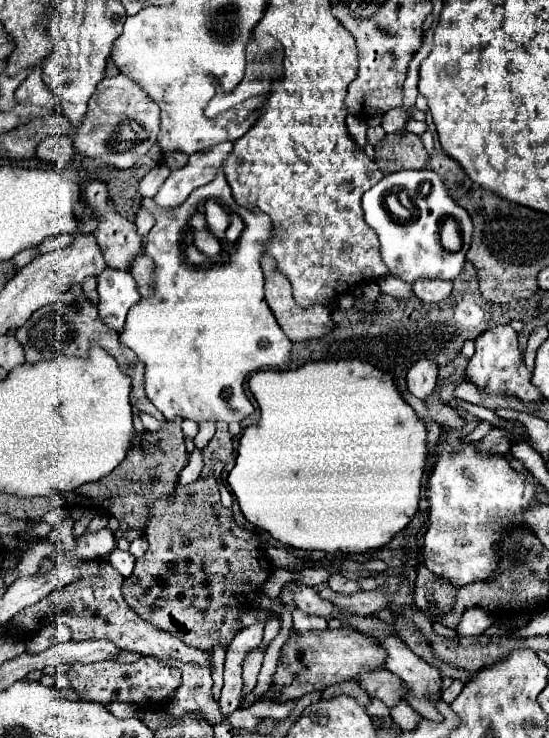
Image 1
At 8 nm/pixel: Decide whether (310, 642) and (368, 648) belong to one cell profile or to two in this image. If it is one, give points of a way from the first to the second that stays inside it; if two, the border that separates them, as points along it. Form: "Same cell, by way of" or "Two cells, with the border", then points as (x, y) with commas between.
Same cell, by way of (340, 654)

